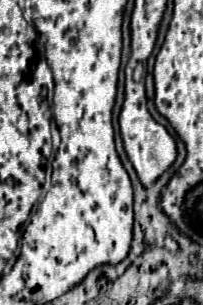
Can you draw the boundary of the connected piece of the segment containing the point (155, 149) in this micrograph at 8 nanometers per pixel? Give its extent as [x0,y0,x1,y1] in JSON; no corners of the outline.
[119,82,177,186]

